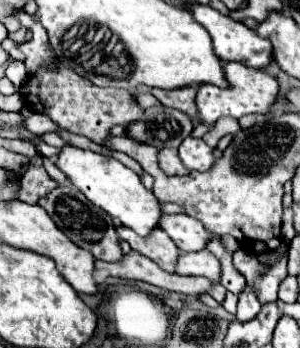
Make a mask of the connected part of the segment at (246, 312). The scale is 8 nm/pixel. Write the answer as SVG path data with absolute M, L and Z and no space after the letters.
M245 287L245 291L241 291L239 295L239 305L237 305L237 319L239 321L249 321L253 319L257 313L261 311L261 303L257 299L257 293L253 287Z

